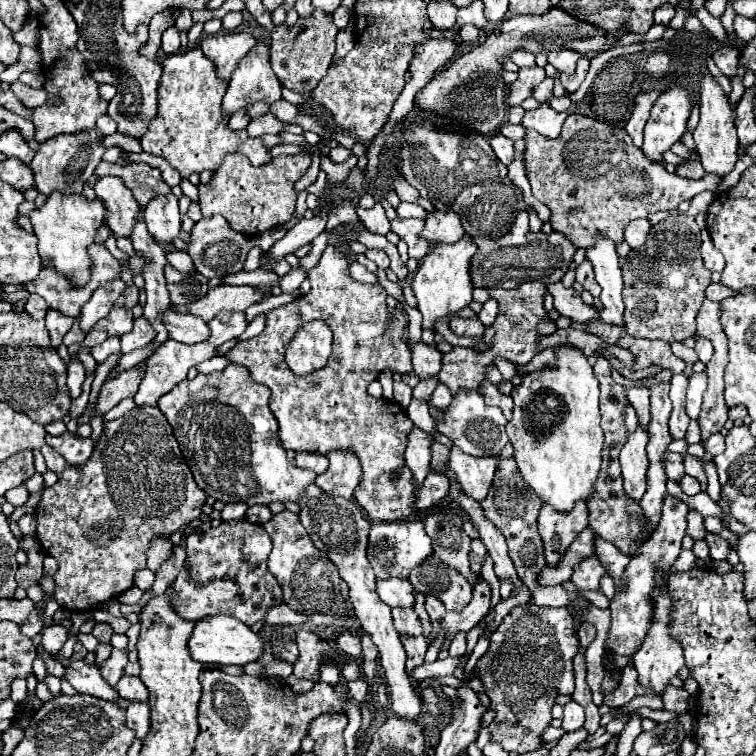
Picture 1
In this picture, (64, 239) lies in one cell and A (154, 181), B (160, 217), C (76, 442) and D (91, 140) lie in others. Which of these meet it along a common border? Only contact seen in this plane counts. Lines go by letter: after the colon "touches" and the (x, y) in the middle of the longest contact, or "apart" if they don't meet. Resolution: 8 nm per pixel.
A: apart
B: apart
C: apart
D: touches (64, 192)

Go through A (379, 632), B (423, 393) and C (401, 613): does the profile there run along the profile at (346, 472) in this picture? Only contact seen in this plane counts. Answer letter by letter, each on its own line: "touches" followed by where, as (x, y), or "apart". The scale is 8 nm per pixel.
A: touches (331, 494)
B: apart
C: apart

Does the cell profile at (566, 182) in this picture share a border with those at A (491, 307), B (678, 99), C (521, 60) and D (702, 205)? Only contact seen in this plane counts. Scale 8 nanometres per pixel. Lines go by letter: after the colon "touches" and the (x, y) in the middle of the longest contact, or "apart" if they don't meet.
A: apart
B: touches (648, 158)
C: apart
D: touches (701, 192)

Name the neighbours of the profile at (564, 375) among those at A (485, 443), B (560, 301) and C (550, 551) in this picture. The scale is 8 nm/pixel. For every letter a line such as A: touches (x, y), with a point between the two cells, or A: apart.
A: touches (506, 431)
B: apart
C: touches (563, 511)

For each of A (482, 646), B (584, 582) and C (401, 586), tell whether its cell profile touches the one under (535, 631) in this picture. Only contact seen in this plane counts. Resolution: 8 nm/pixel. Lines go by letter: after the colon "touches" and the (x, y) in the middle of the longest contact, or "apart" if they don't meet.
A: touches (485, 653)
B: apart
C: apart

